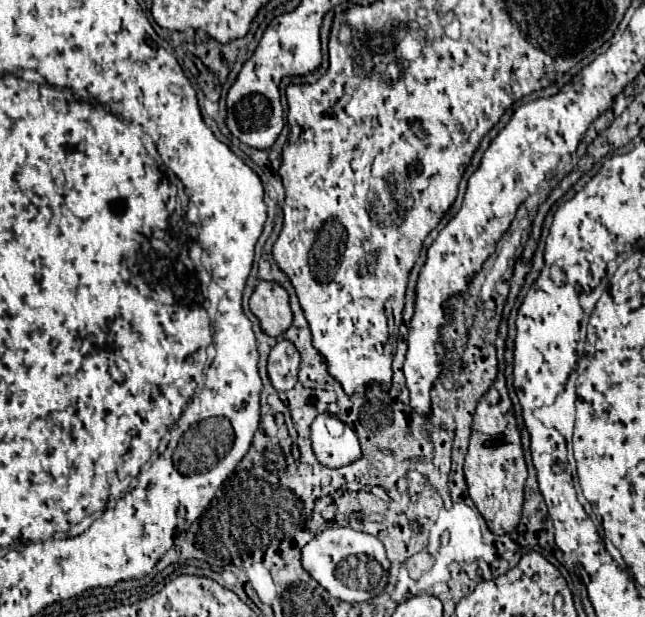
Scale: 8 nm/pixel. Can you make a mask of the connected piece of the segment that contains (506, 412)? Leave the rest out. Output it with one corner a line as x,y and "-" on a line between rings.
500,372
494,388
500,392
498,404
488,404
486,398
480,398
474,420
472,420
472,436
464,462
464,478
468,486
468,496
476,504
478,512
486,520
490,532
508,534
516,530
522,516
524,502
524,482
526,482
526,462
524,450
520,442
520,430
516,426
516,418
512,412
512,402
506,390
506,378

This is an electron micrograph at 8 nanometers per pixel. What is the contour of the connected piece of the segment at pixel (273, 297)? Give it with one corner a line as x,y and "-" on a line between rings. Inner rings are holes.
260,280
250,296
250,310
260,320
260,328
268,336
284,334
292,324
288,294
276,282

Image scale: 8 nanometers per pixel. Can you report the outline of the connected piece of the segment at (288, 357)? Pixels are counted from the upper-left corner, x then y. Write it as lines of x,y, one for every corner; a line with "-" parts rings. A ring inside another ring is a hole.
280,340
268,356
268,376
276,390
292,390
298,382
300,354
292,342

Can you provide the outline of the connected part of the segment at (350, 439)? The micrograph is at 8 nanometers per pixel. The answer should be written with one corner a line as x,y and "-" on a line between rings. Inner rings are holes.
320,414
312,422
310,440
316,460
332,470
344,468
362,456
354,430
330,414

